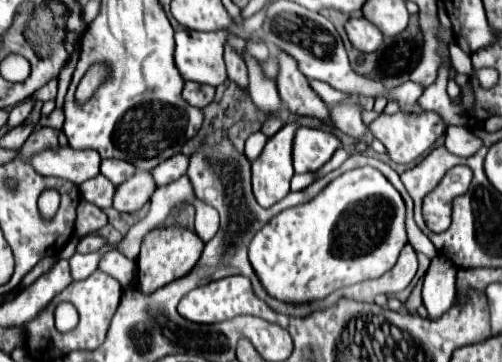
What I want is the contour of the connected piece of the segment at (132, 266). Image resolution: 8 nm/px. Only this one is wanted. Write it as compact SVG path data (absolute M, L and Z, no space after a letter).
M108 251L102 255L98 269L104 273L110 273L114 279L118 279L118 283L126 289L134 283L136 279L136 263L126 259L124 255L120 255L118 251Z

